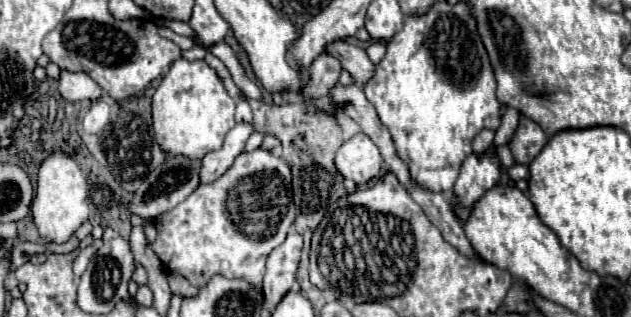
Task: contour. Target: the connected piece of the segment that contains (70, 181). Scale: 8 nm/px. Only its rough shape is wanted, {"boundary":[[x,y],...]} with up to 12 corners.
{"boundary":[[65,153],[39,167],[31,203],[47,243],[65,243],[89,217],[89,189]]}

